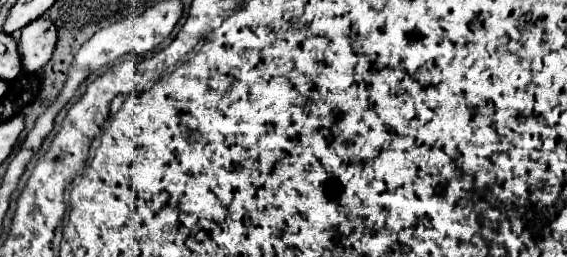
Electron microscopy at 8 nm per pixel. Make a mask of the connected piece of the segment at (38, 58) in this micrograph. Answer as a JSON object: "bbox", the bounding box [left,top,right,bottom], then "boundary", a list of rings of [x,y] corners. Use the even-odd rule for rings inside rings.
{"bbox":[20,18,58,72],"boundary":[[[38,18],[22,28],[20,38],[20,54],[24,72],[40,70],[52,56],[58,40],[58,30],[52,20]]]}

